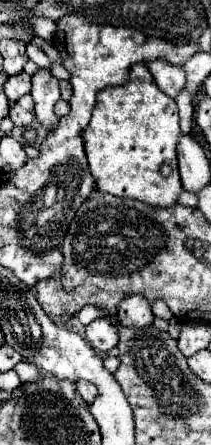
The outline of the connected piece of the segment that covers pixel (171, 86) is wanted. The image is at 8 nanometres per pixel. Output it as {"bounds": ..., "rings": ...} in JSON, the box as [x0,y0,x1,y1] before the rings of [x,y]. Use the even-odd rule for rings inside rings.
{"bounds":[144,60,186,98],"rings":[[[154,60],[154,62],[144,62],[144,64],[152,72],[158,88],[164,94],[168,94],[170,98],[176,98],[184,86],[184,82],[186,82],[183,68],[174,66],[166,60]]]}

